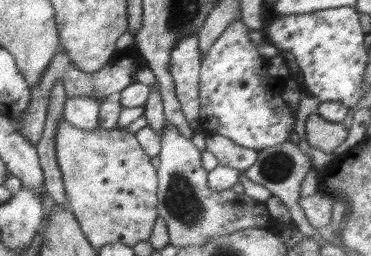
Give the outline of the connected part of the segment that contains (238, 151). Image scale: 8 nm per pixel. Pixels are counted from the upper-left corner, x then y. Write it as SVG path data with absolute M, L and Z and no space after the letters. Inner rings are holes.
M215 134L206 136L206 150L212 152L218 160L219 165L236 168L245 171L256 162L258 149L249 149L236 144L227 136Z

